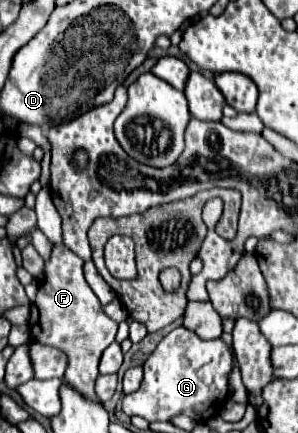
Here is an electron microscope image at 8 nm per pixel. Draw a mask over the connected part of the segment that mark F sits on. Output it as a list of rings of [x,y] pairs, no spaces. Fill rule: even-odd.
[[[66,245],[52,247],[50,259],[44,263],[44,283],[38,287],[36,301],[32,303],[30,333],[34,341],[64,351],[68,357],[64,375],[68,384],[88,399],[98,401],[94,393],[94,381],[98,377],[100,355],[114,341],[118,323],[102,313],[98,297],[94,291],[90,291],[90,287],[86,287],[82,265],[84,261]]]

